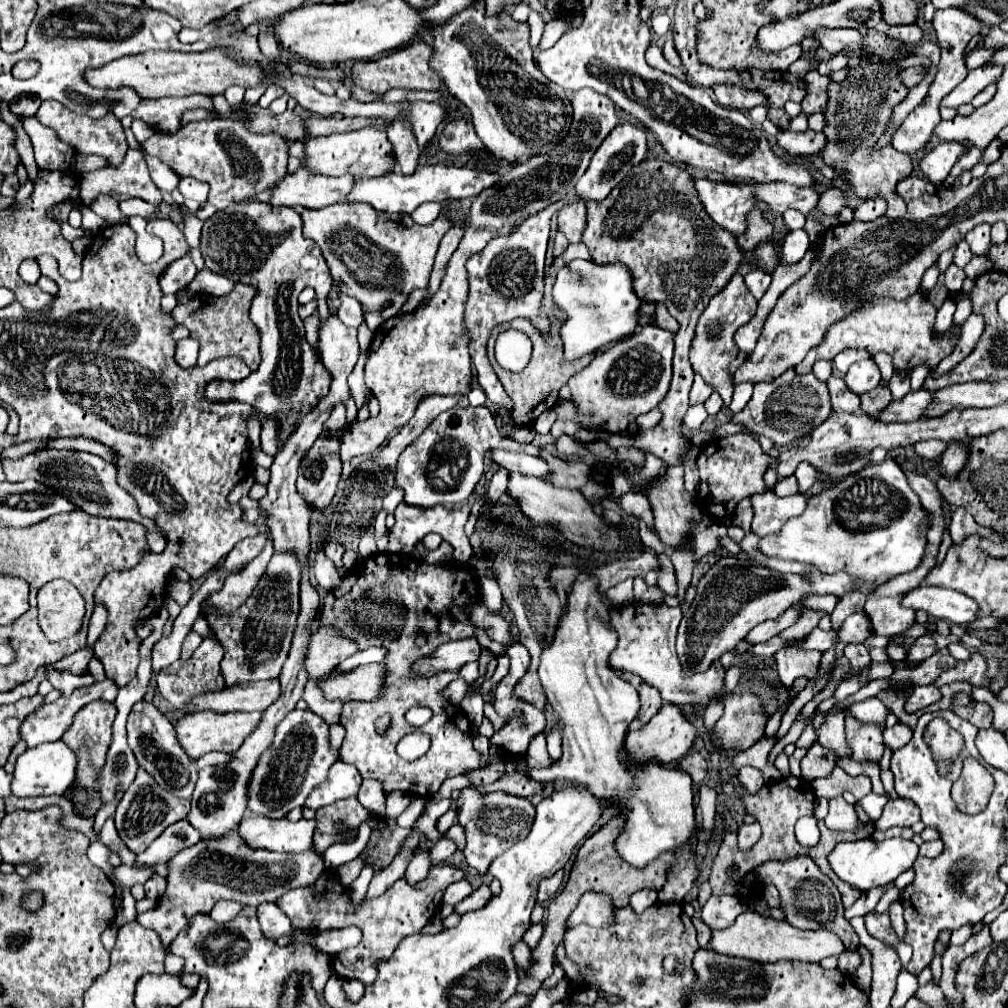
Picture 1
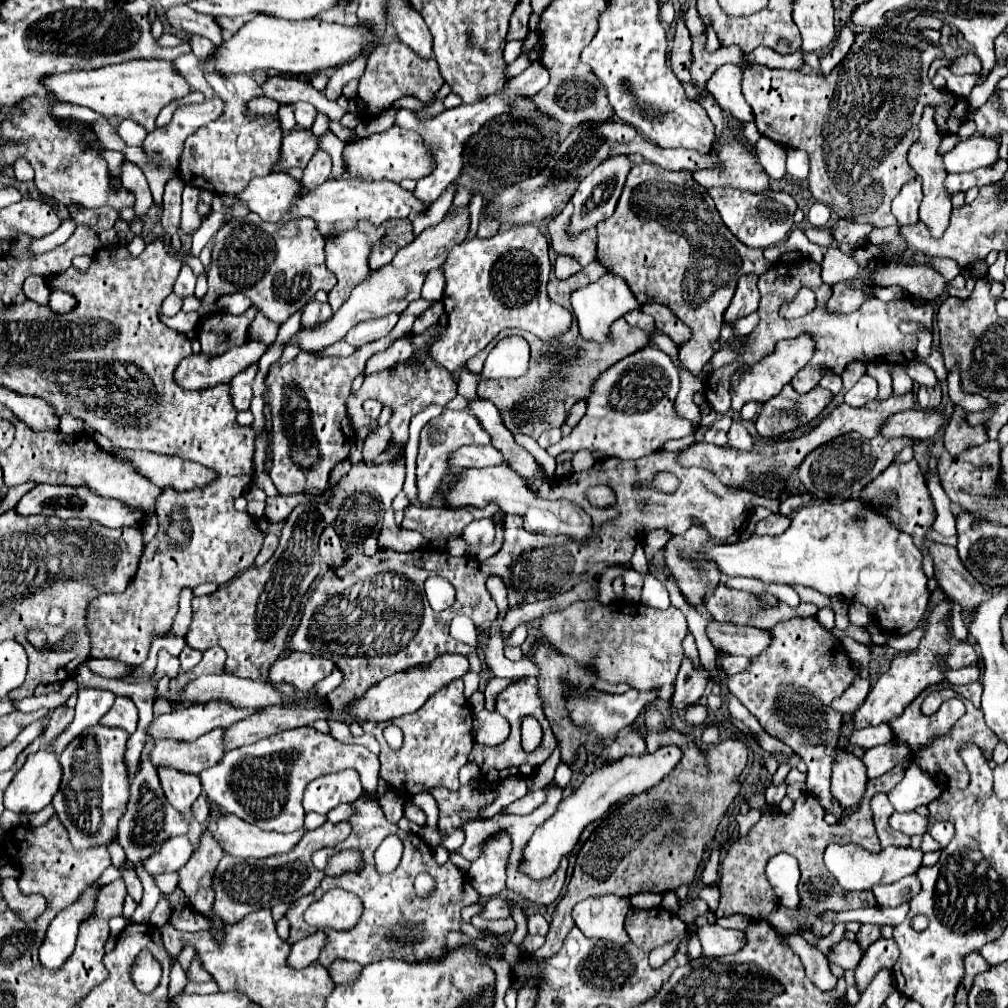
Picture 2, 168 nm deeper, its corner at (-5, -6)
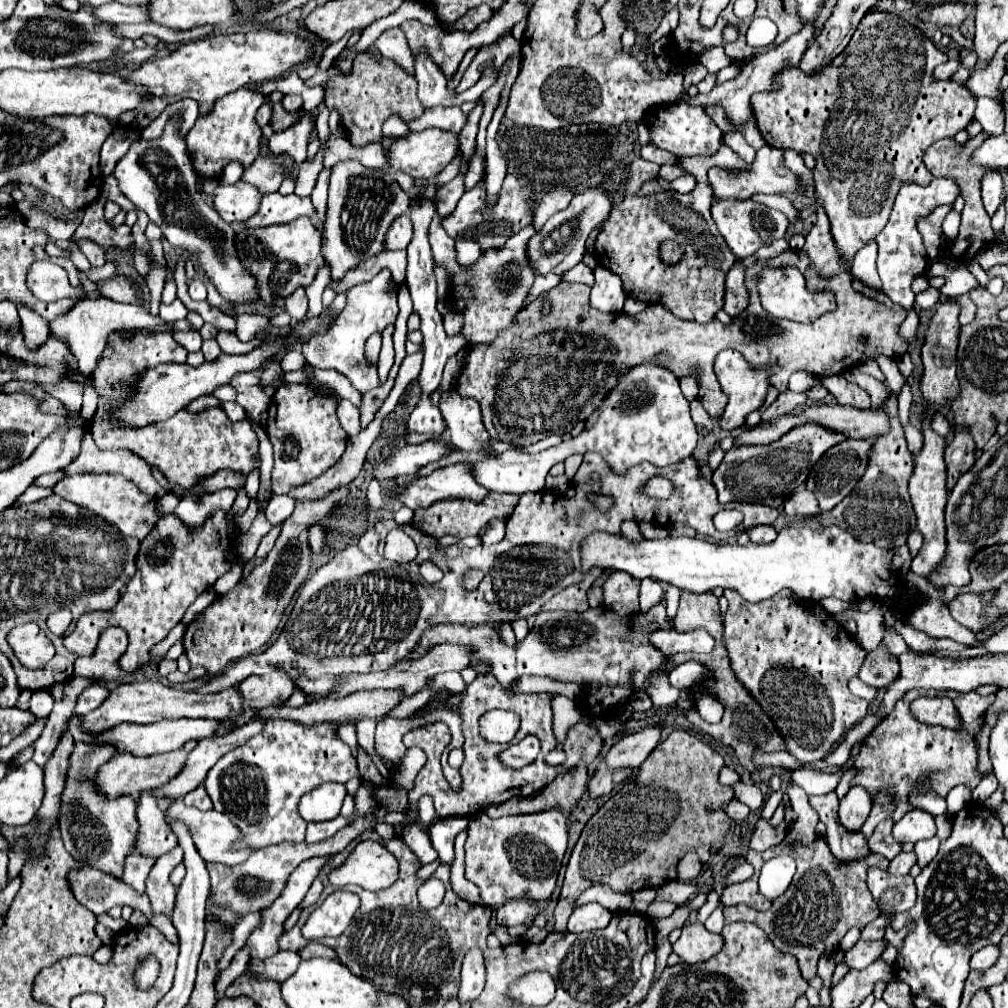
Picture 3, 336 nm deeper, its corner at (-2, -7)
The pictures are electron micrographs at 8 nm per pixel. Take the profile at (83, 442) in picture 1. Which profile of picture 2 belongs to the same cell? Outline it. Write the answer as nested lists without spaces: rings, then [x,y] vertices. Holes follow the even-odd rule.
[[[118,450],[112,452],[112,456],[132,460],[132,464],[136,464],[136,470],[142,472],[142,476],[148,476],[148,480],[162,488],[170,486],[176,490],[190,490],[200,484],[206,486],[214,480],[214,472],[184,458],[160,456],[144,450]]]

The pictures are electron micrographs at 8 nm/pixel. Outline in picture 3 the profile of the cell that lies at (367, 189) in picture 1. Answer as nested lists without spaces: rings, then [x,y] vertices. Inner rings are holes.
[[[269,193],[261,199],[257,213],[249,217],[249,221],[243,221],[243,227],[269,227],[293,221],[303,215],[315,217],[315,207],[311,205],[309,197]]]

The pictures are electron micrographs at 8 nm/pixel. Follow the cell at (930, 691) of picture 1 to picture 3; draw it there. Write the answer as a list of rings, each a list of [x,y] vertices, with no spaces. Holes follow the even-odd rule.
[[[911,690],[903,701],[899,701],[893,711],[869,733],[869,737],[861,743],[859,757],[855,759],[853,767],[857,769],[857,775],[851,779],[853,785],[861,785],[873,793],[881,793],[881,789],[893,789],[893,801],[895,813],[891,813],[893,821],[899,821],[905,813],[913,811],[915,807],[909,803],[909,793],[915,787],[931,789],[939,797],[947,797],[947,793],[957,785],[967,785],[969,789],[975,789],[977,783],[983,779],[983,773],[977,769],[977,745],[975,745],[975,733],[981,729],[985,711],[993,703],[993,697],[981,697],[979,693],[959,693],[956,691],[929,690],[929,696],[946,696],[953,699],[955,709],[961,719],[959,729],[947,729],[937,725],[927,725],[917,721],[909,705],[913,699],[917,699],[920,692]]]

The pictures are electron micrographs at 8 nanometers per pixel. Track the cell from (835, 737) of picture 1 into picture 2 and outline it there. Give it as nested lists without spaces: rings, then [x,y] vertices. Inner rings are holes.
[[[838,748],[836,762],[832,762],[832,796],[842,808],[854,808],[860,802],[866,780],[864,762],[846,748]]]

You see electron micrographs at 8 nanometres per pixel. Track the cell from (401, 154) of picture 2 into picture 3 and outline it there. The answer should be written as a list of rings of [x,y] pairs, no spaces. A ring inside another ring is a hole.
[[[431,127],[425,131],[413,133],[409,137],[399,137],[391,145],[387,159],[389,159],[393,171],[403,171],[403,173],[417,177],[417,179],[435,179],[459,153],[461,153],[461,143],[459,143],[457,133]]]

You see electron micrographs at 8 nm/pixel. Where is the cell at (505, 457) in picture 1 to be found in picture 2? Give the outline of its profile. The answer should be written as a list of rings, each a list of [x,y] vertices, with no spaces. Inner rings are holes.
[[[464,446],[452,454],[452,466],[460,468],[488,468],[488,466],[508,466],[500,452],[492,446]]]

